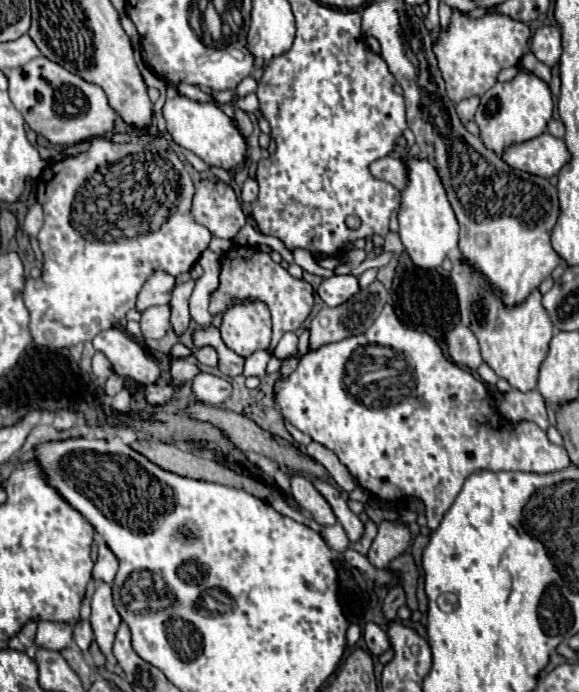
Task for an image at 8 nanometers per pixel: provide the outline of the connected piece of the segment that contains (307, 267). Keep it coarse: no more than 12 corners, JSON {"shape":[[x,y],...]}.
{"shape":[[295,250],[293,258],[305,272],[331,278],[333,270],[321,268],[307,250]]}

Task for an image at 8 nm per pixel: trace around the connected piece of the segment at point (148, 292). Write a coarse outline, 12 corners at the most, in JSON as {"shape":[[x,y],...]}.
{"shape":[[155,270],[137,296],[137,310],[169,304],[175,278]]}

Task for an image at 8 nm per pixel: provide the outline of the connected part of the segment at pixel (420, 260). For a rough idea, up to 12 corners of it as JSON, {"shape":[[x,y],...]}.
{"shape":[[429,160],[407,162],[399,236],[435,270],[457,250],[459,224]]}

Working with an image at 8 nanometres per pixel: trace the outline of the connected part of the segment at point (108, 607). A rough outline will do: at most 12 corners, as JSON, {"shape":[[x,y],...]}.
{"shape":[[101,582],[91,600],[95,640],[115,668],[111,644],[121,624],[111,584]]}

